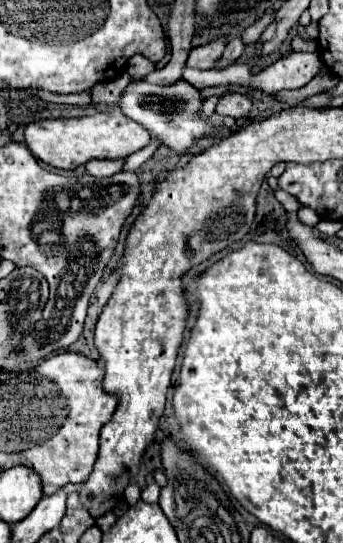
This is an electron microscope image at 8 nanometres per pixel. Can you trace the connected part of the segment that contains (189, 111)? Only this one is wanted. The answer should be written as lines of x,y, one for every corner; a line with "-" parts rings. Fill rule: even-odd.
141,80
125,88
119,106
123,114
145,126
163,146
177,154
185,154
191,146
195,146
197,140
211,136
215,130
215,124
209,120
209,116
203,116
199,112
203,102
205,98
201,96
201,88
195,88
185,80
179,80
169,86
157,86

